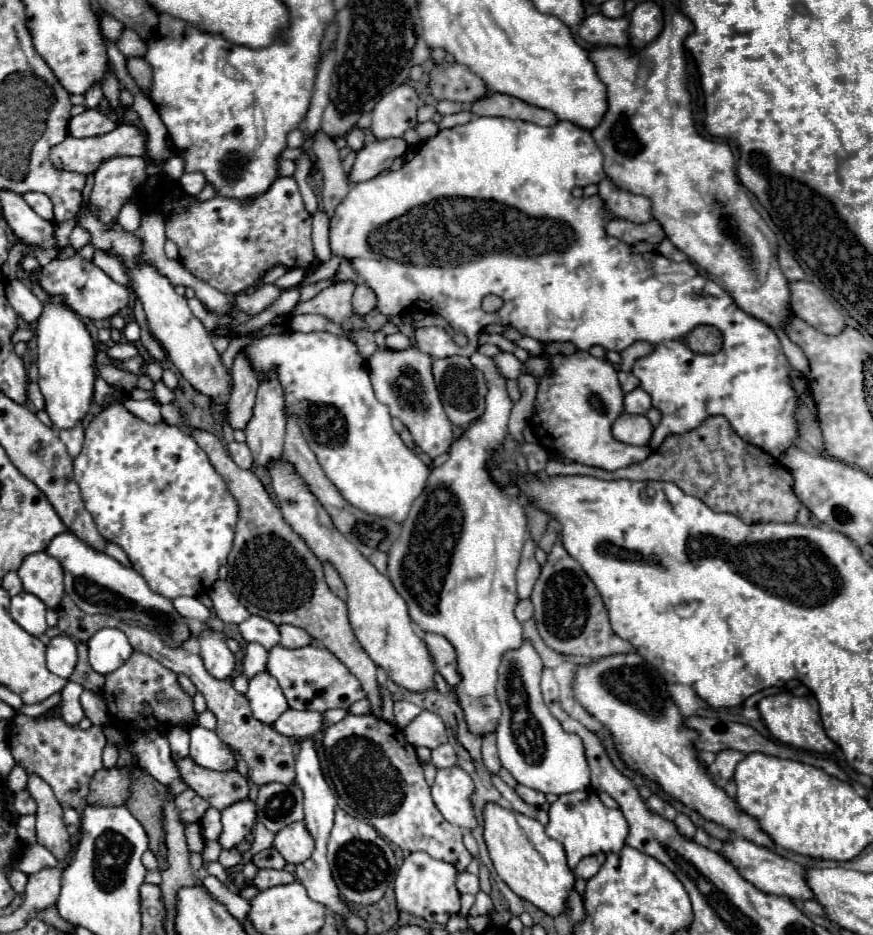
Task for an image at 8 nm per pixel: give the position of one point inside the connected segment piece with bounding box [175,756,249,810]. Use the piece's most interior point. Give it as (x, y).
(220, 789)

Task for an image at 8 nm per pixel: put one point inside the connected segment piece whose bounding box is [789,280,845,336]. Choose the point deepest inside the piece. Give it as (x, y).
(810, 304)

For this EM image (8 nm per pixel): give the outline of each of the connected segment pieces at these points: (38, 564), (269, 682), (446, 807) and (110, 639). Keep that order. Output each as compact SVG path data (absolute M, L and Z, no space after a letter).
M35 552L19 568L25 592L35 594L47 608L57 608L63 598L63 566L47 552Z
M259 672L249 680L247 698L253 716L265 724L273 724L289 708L279 682L269 672Z
M459 766L437 770L431 796L437 810L451 824L467 828L467 830L475 830L479 826L473 812L473 804L471 804L473 792L475 792L475 784L471 776Z
M101 628L89 638L89 664L99 674L109 674L123 666L135 652L119 628Z

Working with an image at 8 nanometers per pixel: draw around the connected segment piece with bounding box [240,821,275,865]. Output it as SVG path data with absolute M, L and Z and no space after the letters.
M258 821L255 826L252 848L245 854L245 857L243 855L243 860L240 864L244 865L245 863L251 861L251 858L255 854L262 850L271 848L273 846L274 837L275 834L269 832L269 830L267 830L267 828Z

